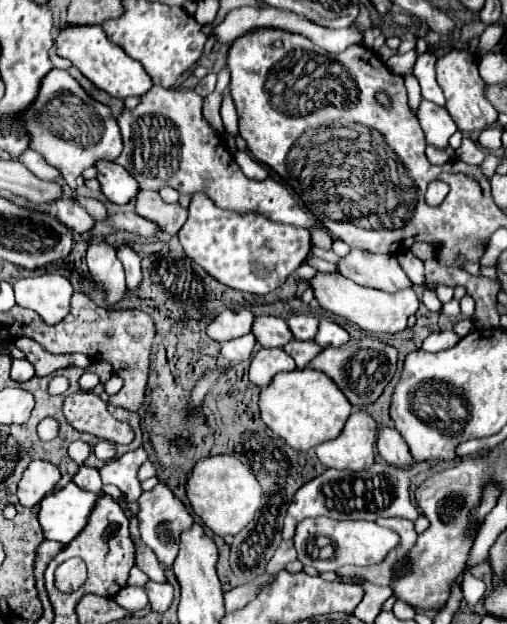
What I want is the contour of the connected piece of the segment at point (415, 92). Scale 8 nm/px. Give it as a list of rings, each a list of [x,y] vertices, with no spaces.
[[[404,73],[402,77],[404,77],[406,89],[408,89],[408,97],[410,97],[412,111],[416,113],[416,109],[418,109],[418,105],[420,105],[420,99],[422,99],[422,95],[420,95],[420,85],[418,85],[418,81],[416,81],[416,77],[414,77],[412,73]]]

